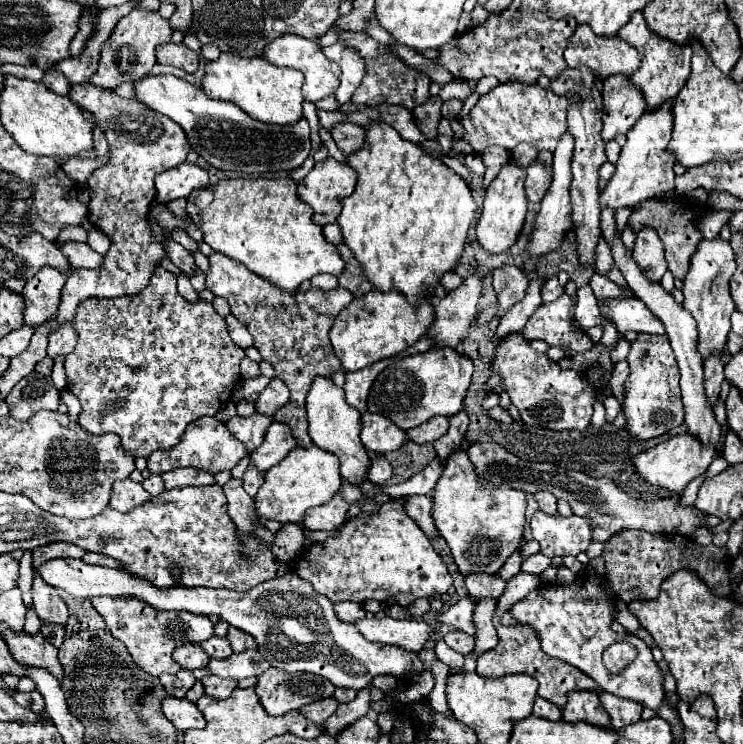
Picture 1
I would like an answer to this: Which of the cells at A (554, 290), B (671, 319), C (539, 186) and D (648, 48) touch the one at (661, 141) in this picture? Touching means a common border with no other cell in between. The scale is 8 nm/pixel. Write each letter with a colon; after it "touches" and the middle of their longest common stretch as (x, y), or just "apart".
A: apart
B: touches (609, 208)
C: apart
D: touches (657, 107)

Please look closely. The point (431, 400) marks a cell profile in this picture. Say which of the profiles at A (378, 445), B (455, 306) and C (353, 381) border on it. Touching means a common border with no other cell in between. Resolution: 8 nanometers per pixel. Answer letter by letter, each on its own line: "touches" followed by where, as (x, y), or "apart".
A: touches (387, 418)
B: touches (446, 346)
C: touches (373, 383)

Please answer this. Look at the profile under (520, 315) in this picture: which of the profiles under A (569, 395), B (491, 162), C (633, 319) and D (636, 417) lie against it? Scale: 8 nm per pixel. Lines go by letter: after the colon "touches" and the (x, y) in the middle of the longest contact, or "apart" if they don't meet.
A: touches (507, 334)
B: apart
C: apart
D: apart

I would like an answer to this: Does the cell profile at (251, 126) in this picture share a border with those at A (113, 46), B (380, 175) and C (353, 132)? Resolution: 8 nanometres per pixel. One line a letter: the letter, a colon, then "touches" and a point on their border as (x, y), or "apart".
A: touches (141, 78)
B: apart
C: apart

